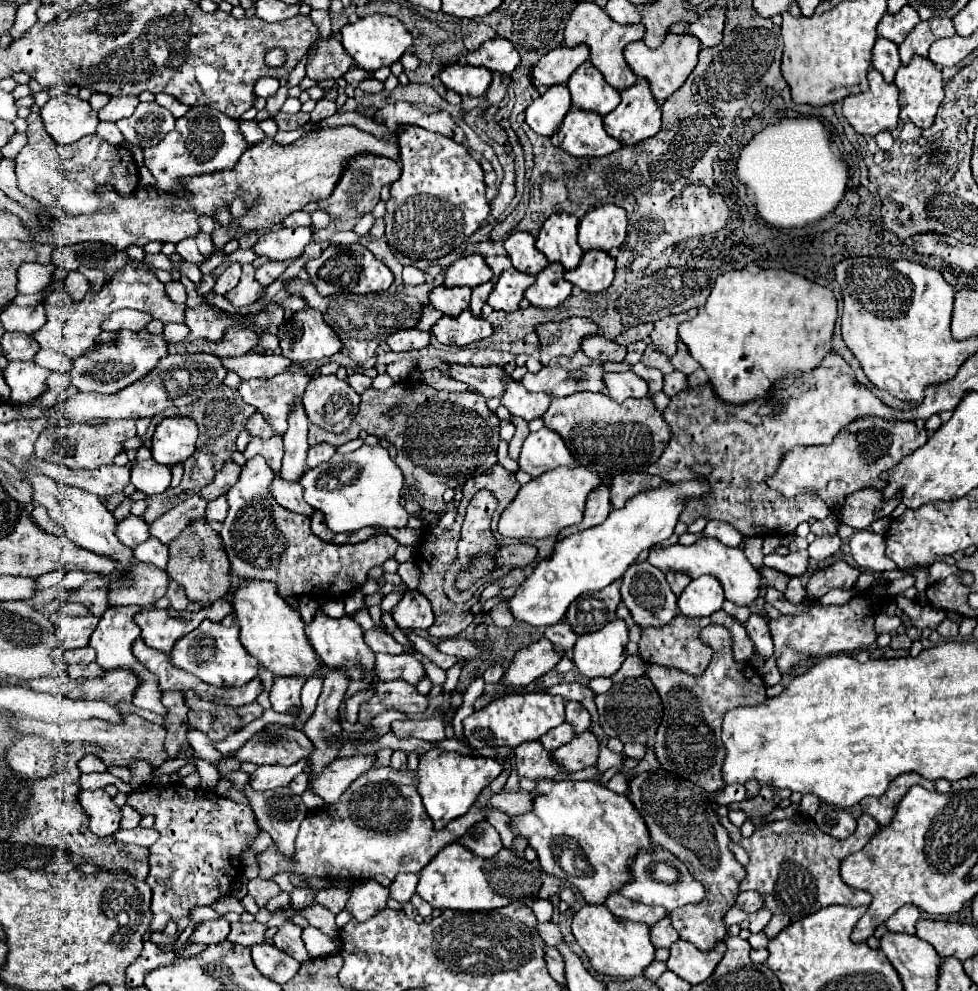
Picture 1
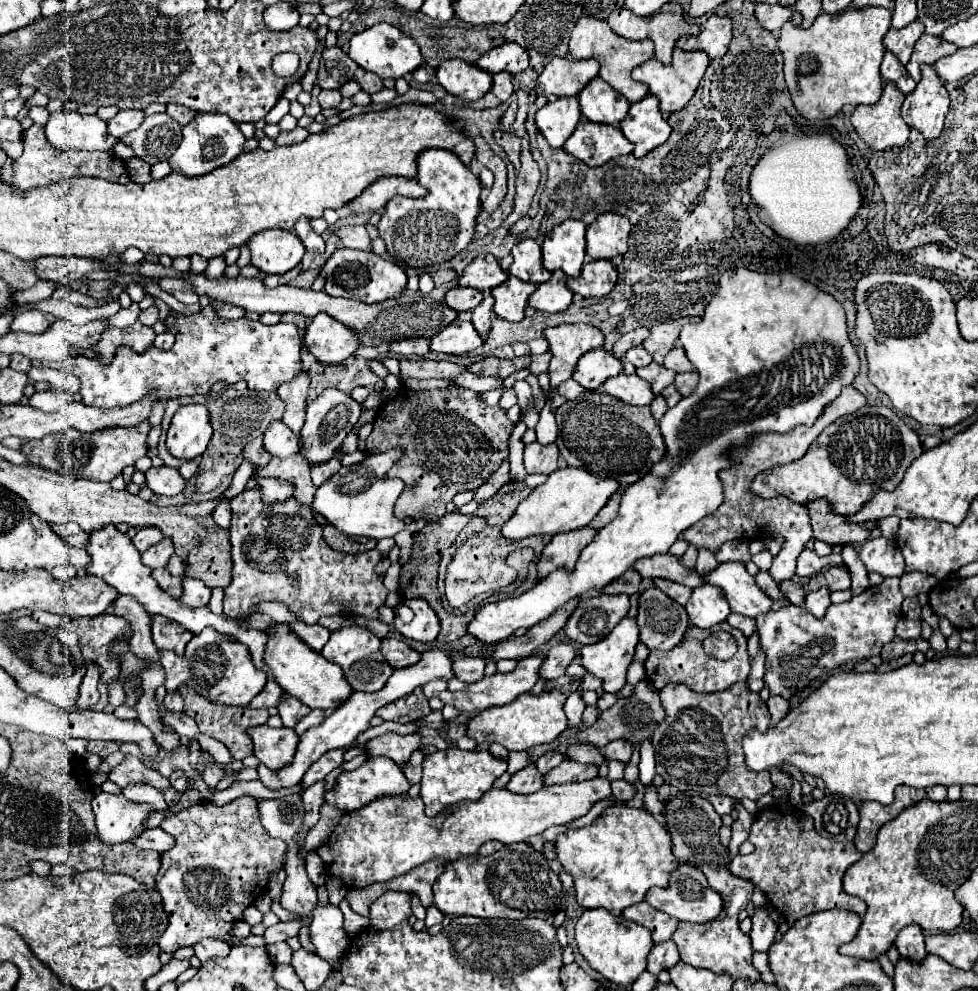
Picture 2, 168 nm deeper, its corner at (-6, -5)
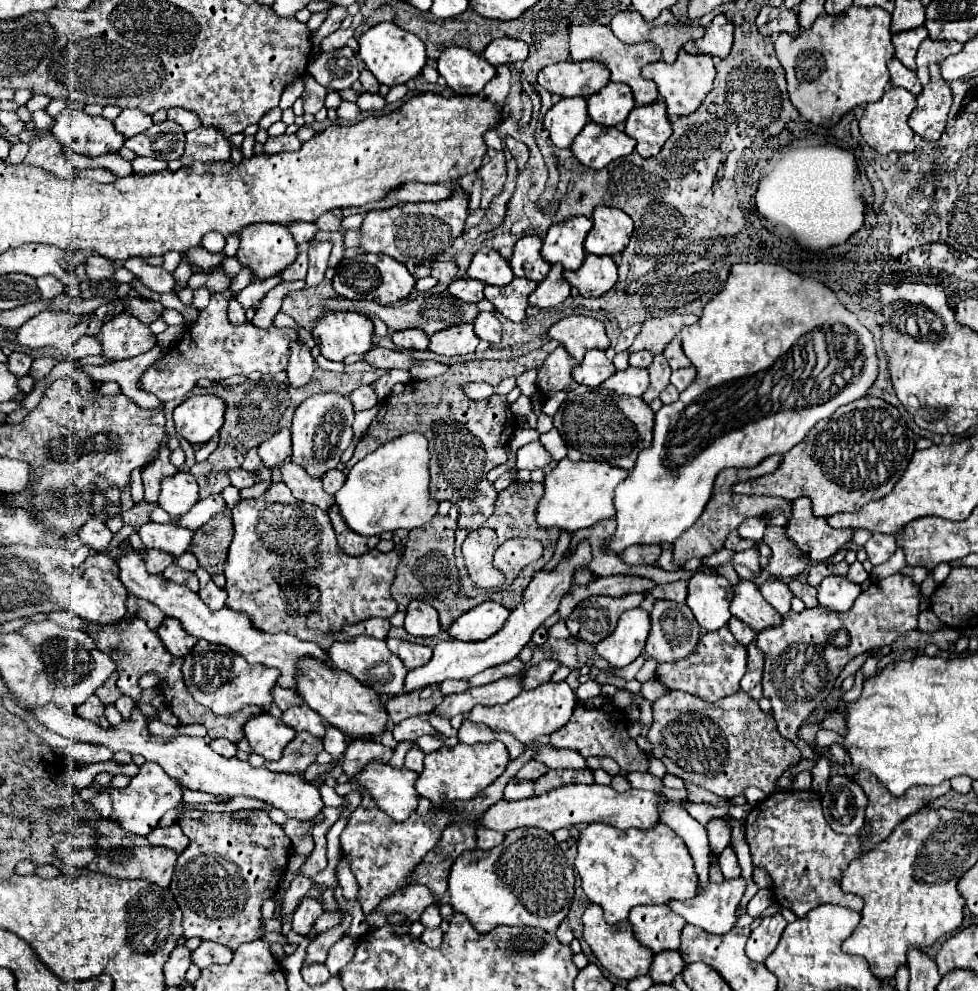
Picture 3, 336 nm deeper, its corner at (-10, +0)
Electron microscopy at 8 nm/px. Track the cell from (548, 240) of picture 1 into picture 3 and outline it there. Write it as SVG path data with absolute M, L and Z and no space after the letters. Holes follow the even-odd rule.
M572 217L548 229L542 245L542 257L548 263L562 263L564 269L576 271L584 263L584 239L592 229L588 217Z

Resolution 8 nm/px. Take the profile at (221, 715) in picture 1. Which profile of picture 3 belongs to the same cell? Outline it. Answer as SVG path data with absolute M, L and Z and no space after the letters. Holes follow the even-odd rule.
M134 617L134 619L128 619L128 621L122 619L122 621L112 623L112 625L86 625L86 633L96 641L98 649L108 653L112 657L112 661L116 663L116 671L118 671L116 685L118 685L122 695L128 695L134 701L138 701L140 695L142 695L142 689L138 685L140 677L146 675L148 671L156 671L160 675L160 679L162 679L160 681L160 691L166 697L166 707L182 721L182 725L202 723L208 729L208 735L212 739L224 737L224 739L228 739L228 741L232 741L236 745L238 741L244 739L246 721L262 711L260 707L244 707L238 713L232 713L228 717L220 717L220 715L214 715L210 709L206 709L204 705L196 703L194 697L188 693L188 689L184 685L184 679L182 679L182 659L172 657L164 649L160 637L156 637L156 631L150 631L140 617Z

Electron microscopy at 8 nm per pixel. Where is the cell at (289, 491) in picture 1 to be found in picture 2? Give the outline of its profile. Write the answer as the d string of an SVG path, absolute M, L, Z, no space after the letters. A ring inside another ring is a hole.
M254 476L254 480L256 480L256 486L262 492L262 502L264 504L286 502L292 496L292 492L294 492L292 484L288 484L286 480L280 480L280 478L260 478L260 476Z

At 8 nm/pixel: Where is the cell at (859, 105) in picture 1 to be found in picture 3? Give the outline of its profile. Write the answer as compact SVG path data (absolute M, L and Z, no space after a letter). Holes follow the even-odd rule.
M890 87L880 101L868 103L864 109L864 115L860 117L860 133L864 141L882 155L888 155L892 151L912 151L914 131L908 125L908 115L912 113L914 107L916 107L916 95L900 87Z

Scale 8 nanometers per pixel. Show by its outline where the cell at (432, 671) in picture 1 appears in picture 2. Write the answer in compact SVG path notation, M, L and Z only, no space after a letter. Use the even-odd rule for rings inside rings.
M528 656L524 660L518 660L518 666L508 672L508 674L492 674L492 676L486 676L484 680L476 682L476 684L470 684L468 688L464 690L458 690L458 692L450 692L446 690L444 694L440 694L440 700L444 704L450 704L454 706L458 712L464 712L464 714L478 714L490 706L504 706L504 704L510 704L516 696L524 694L524 692L530 692L536 682L538 682L538 668L540 668L540 662L544 660L544 656Z

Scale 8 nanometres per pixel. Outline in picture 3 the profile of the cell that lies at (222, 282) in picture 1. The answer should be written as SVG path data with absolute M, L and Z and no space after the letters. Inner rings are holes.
M230 299L228 301L228 319L234 323L234 325L240 325L246 321L246 315L244 315L244 307L240 305L238 299Z

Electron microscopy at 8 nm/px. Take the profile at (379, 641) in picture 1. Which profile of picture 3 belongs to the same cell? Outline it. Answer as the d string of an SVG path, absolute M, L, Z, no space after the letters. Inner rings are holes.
M390 637L386 639L386 643L388 643L388 649L396 657L400 657L408 669L422 667L432 657L432 649L426 645L418 645L418 643L410 643L410 641L402 641L402 639L390 639Z

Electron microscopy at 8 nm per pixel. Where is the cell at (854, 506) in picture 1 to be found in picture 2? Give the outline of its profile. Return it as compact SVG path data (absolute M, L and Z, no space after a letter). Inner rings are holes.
M826 500L806 502L808 516L812 522L812 536L830 546L864 542L870 536L870 524L848 524L844 516L832 514Z

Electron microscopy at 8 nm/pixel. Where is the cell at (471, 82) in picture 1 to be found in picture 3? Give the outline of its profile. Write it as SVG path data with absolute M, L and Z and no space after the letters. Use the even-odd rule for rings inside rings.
M448 47L438 59L438 73L458 95L476 95L496 75L496 69L466 47Z

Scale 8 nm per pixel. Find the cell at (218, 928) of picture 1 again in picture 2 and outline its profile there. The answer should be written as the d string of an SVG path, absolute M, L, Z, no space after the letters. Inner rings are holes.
M206 938L204 942L194 944L194 952L196 952L196 958L200 962L208 962L212 958L224 958L224 956L228 956L230 954L230 946L226 942L220 942L220 940Z

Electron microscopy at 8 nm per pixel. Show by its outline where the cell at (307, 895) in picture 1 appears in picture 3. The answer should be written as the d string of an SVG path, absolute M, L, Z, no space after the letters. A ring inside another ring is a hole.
M302 897L300 905L294 911L294 919L292 919L292 929L298 935L306 935L312 929L312 921L322 913L322 907L318 903L318 899L314 897Z

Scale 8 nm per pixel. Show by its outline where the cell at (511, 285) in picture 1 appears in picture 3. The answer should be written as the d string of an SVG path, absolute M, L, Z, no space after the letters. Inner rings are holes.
M514 279L512 283L508 283L504 287L486 285L484 295L486 295L486 299L490 299L494 303L496 311L500 311L506 319L510 319L514 323L520 323L526 317L528 297L536 287L538 285L534 281Z

